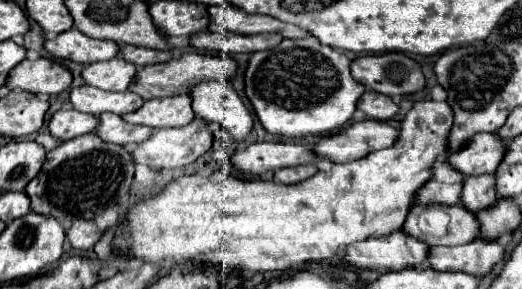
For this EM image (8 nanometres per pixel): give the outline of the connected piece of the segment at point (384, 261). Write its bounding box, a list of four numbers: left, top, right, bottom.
[344,230,428,270]

